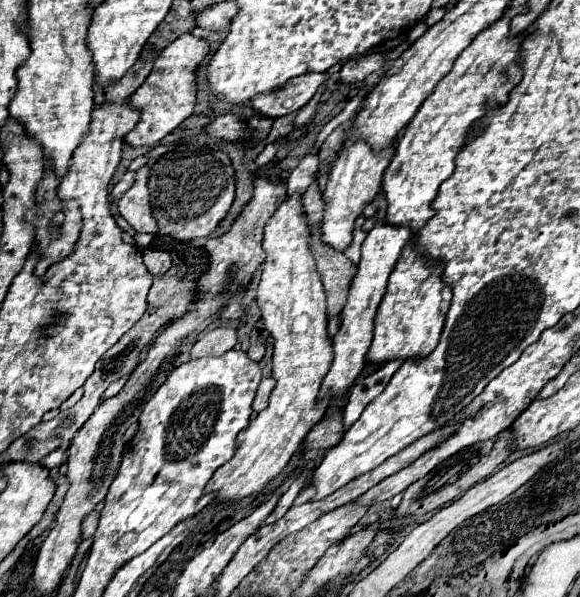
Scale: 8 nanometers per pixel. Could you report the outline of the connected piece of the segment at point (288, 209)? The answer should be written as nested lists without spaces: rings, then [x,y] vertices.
[[[286,196],[278,202],[276,212],[264,228],[264,250],[268,258],[262,264],[256,294],[264,326],[274,338],[272,376],[276,386],[268,408],[240,432],[236,454],[212,476],[212,490],[218,490],[216,500],[220,504],[240,502],[260,494],[264,486],[284,470],[308,430],[322,420],[330,404],[328,398],[318,400],[318,392],[334,360],[334,348],[328,336],[326,294],[310,250],[310,222],[304,212],[302,196]]]

